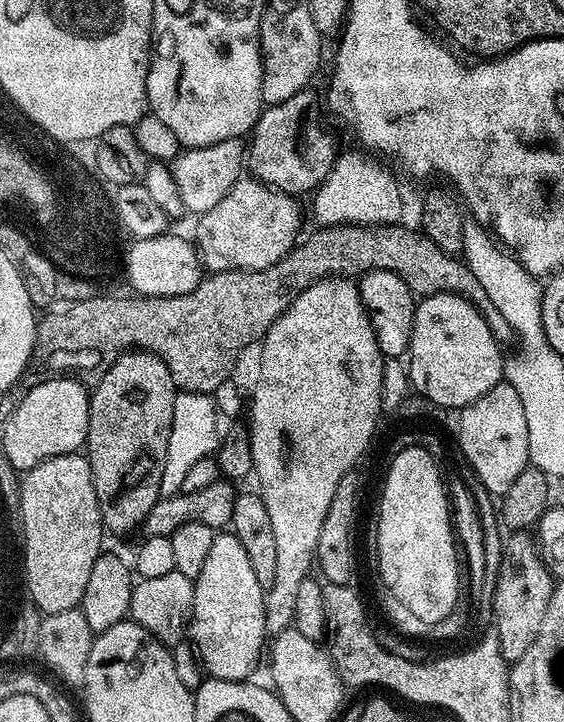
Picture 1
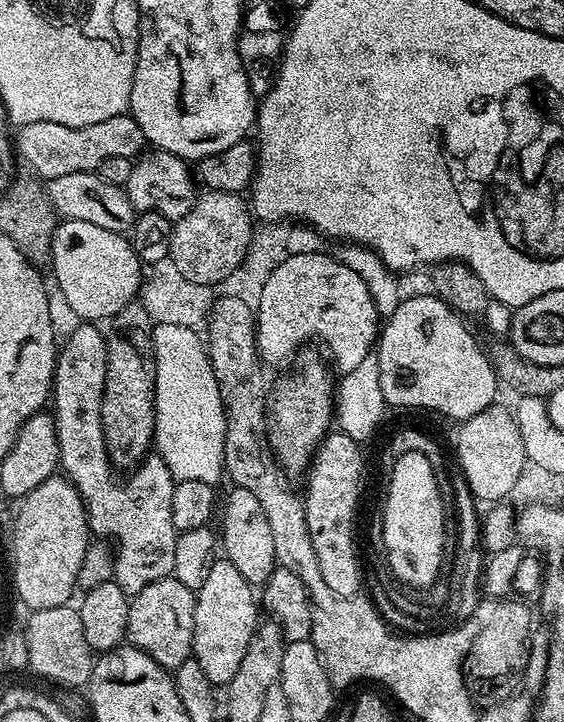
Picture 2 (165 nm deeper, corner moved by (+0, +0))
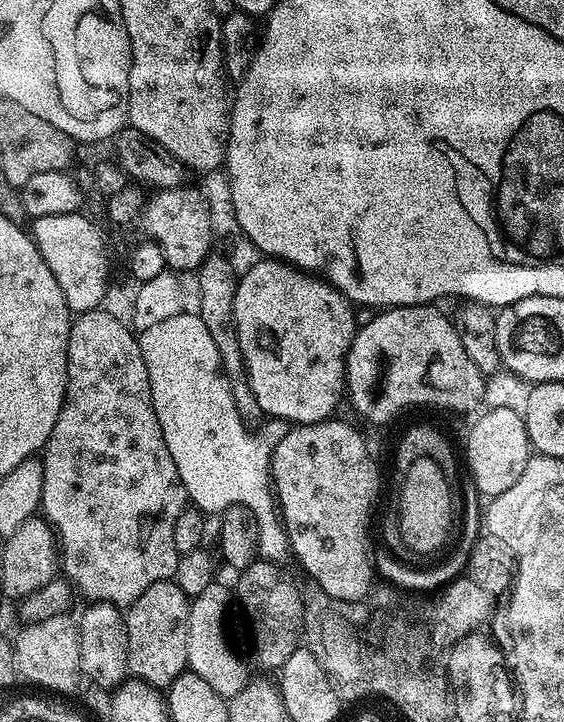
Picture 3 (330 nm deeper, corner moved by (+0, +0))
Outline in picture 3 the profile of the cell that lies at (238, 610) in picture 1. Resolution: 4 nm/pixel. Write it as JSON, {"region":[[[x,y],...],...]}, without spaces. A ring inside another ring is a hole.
{"region":[[[213,582],[206,586],[206,590],[202,590],[202,594],[191,597],[188,610],[188,668],[198,674],[198,678],[204,679],[219,696],[225,698],[237,696],[250,679],[243,658],[232,649],[232,644],[228,641],[228,596],[230,600],[229,589],[227,592],[220,582]]]}

